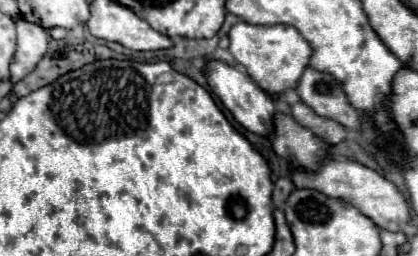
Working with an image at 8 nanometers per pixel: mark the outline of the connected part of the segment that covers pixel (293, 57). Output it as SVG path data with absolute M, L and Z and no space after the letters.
M237 22L229 30L229 42L231 56L245 66L253 82L267 94L279 94L295 88L311 58L311 46L293 26L253 26Z

